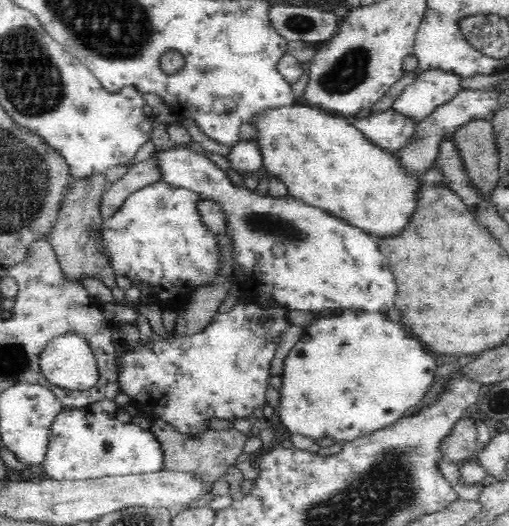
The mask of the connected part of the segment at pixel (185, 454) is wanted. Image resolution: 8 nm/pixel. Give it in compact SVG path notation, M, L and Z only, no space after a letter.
M154 418L150 423L150 430L156 435L164 451L164 468L162 469L196 473L206 484L213 484L230 466L234 466L236 458L242 454L247 439L246 435L234 427L219 431L206 429L195 435L184 435L162 419Z

